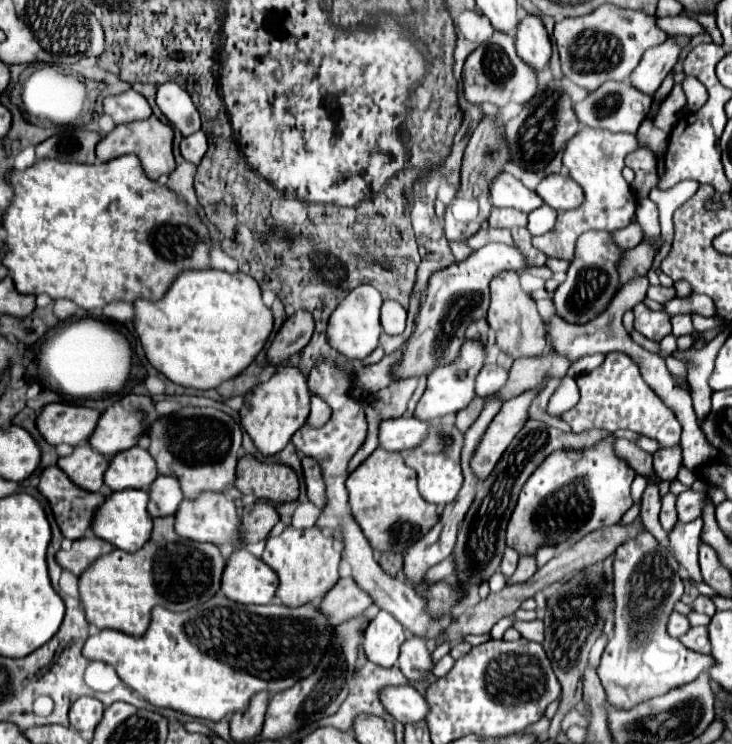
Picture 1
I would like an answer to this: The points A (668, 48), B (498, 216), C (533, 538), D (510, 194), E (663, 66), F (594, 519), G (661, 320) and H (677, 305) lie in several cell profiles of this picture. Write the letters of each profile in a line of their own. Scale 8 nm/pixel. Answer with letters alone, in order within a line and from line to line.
A E
B
C F
D
G
H

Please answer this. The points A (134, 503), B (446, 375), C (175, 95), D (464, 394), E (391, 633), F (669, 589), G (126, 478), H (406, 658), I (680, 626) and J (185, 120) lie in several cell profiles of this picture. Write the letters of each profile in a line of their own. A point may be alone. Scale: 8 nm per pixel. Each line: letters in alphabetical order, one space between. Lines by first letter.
A
B D
C J
E
F
G
H
I

